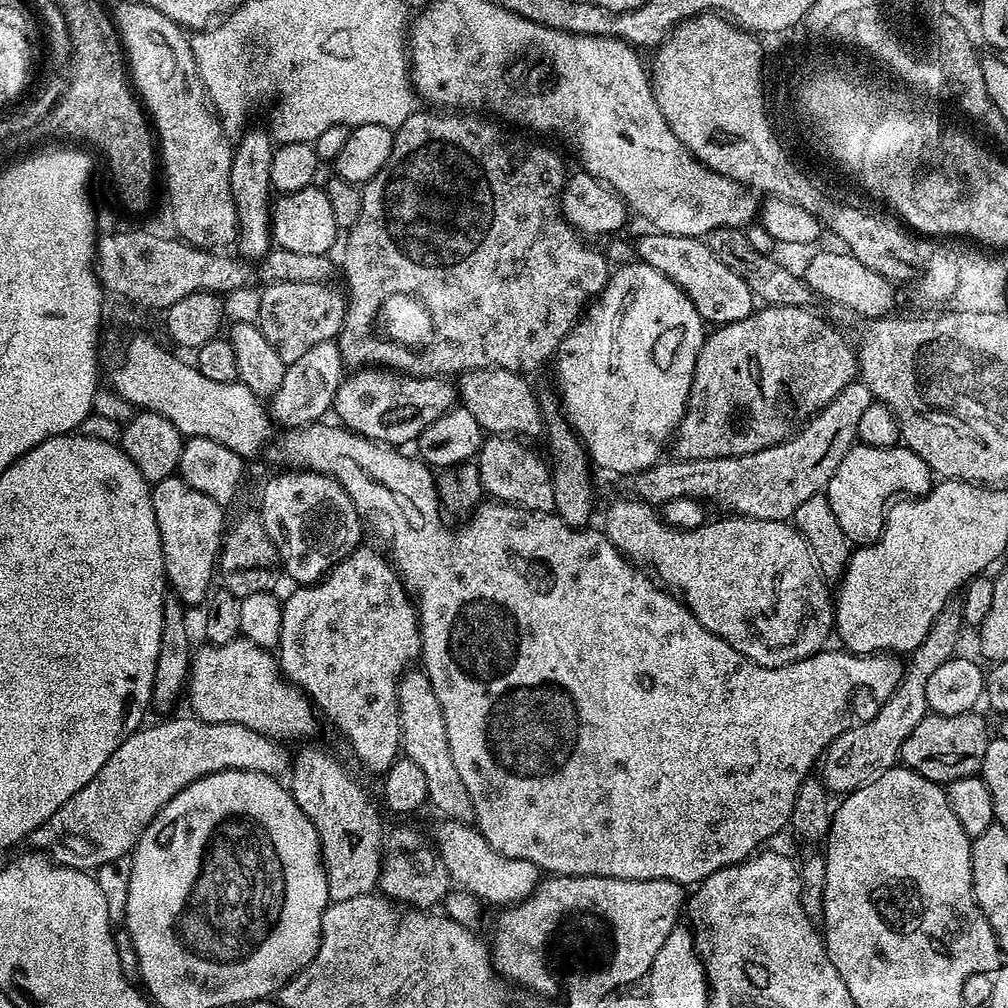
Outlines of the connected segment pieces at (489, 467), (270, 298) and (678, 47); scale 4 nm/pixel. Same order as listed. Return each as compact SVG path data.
M492 434L481 443L474 463L483 491L493 501L513 504L516 508L525 508L527 512L554 513L554 488L549 465L542 456L540 461L539 454L531 452L524 444L527 443L523 439L511 434Z
M278 282L267 285L260 296L258 323L266 342L278 350L278 358L286 365L298 362L306 350L318 346L318 342L336 340L343 326L346 296L343 291L331 288L331 283Z
M717 13L694 16L672 29L668 37L655 49L656 61L650 64L650 83L658 110L662 110L662 118L666 118L678 142L682 142L682 146L690 150L692 157L710 170L757 193L768 192L764 194L802 206L802 210L814 214L827 231L829 228L838 236L845 243L843 245L850 255L858 258L858 262L862 262L862 265L876 271L888 281L915 281L922 263L920 264L916 254L915 242L907 236L908 232L899 223L891 224L884 216L862 216L860 212L853 212L852 209L835 207L830 198L821 198L819 192L813 191L813 188L805 183L804 177L795 176L792 169L788 168L787 161L780 157L775 141L770 140L768 125L764 123L764 115L760 112L760 99L757 99L761 54L759 39L753 33L744 31L739 25Z

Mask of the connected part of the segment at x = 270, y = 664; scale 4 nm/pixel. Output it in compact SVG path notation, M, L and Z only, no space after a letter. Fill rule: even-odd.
M243 638L225 644L205 643L203 647L195 649L186 683L186 700L188 696L192 703L190 712L195 719L246 726L277 742L288 742L288 739L304 740L315 734L318 713L312 701L299 688L285 680L284 673L278 667L277 657L269 649L260 648Z

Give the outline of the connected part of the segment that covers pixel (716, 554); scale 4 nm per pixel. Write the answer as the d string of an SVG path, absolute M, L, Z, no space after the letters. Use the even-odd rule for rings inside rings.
M639 498L631 499L632 500L616 500L605 510L602 531L604 535L607 536L608 541L610 541L625 558L632 561L637 568L647 570L663 587L683 600L684 605L692 611L694 618L698 618L698 622L702 622L702 626L706 630L710 630L718 638L722 638L730 646L734 646L734 650L738 650L738 654L742 654L747 660L754 661L760 668L781 668L787 664L804 660L806 657L821 651L821 649L827 645L824 643L828 640L828 632L830 636L834 628L834 604L830 599L830 588L818 570L810 546L804 541L804 535L797 532L791 523L783 520L762 521L747 519L741 515L732 514L727 517L729 520L709 519L698 528L684 531L680 528L672 528L670 525L664 523L664 521L661 520L661 513L657 511L653 505L649 504L647 500L641 500ZM754 618L756 618L754 628L758 628L758 634L750 634L750 636L754 636L754 638L742 638L744 628L748 628L746 624L752 624Z

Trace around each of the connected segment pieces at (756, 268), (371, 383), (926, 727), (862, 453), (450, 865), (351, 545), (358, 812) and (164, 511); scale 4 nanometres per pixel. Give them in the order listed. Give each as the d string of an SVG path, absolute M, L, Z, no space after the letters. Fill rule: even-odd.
M719 228L716 231L709 232L704 241L719 261L725 262L730 270L746 282L748 289L761 303L773 307L778 305L809 307L814 304L816 300L815 292L797 272L801 269L801 262L807 261L810 256L809 249L805 245L794 242L779 243L780 252L790 252L792 260L790 266L796 270L796 273L794 273L788 267L776 263L775 257L761 255L752 249L750 242L748 242L745 233L741 229Z
M361 367L341 380L334 401L334 416L349 432L355 432L366 440L375 440L381 446L411 445L416 437L430 426L443 412L448 412L457 403L458 392L455 387L447 384L444 378L424 375L405 375L399 371L385 370L382 367Z
M973 710L966 714L950 714L937 716L929 714L910 730L910 738L900 751L903 767L922 774L927 780L946 786L954 778L977 775L982 766L982 758L986 754L986 746L990 739L988 724Z
M860 442L852 446L842 458L841 465L827 486L826 495L830 510L834 510L834 518L838 518L838 526L842 526L853 545L863 546L879 538L884 529L886 505L889 501L901 494L919 498L933 484L934 474L928 469L928 464L909 448L875 448Z
M445 819L439 823L434 847L448 872L449 881L457 889L470 893L485 905L511 906L525 900L540 883L542 872L534 866L534 862L498 854L498 850L490 847L483 834L471 823Z
M280 470L264 484L264 493L260 496L258 515L264 524L266 534L270 534L270 542L274 542L276 552L280 556L279 567L285 577L296 580L297 585L315 584L337 564L352 555L352 551L361 547L360 532L362 521L358 510L354 510L354 502L342 490L342 486L332 476L321 472L307 470Z
M304 748L300 753L295 753L290 764L290 791L294 802L314 822L314 826L320 835L320 856L324 859L326 870L326 886L328 887L328 898L331 902L346 902L346 898L358 898L377 891L380 882L380 862L382 849L386 844L386 836L380 833L380 820L376 817L376 810L372 806L372 800L368 792L352 780L352 776L331 756L320 748Z
M178 474L155 481L151 489L167 587L171 595L178 597L184 605L203 605L213 587L220 550L226 539L225 509L214 502L214 498L206 498L206 494L194 490L194 486L190 486Z

